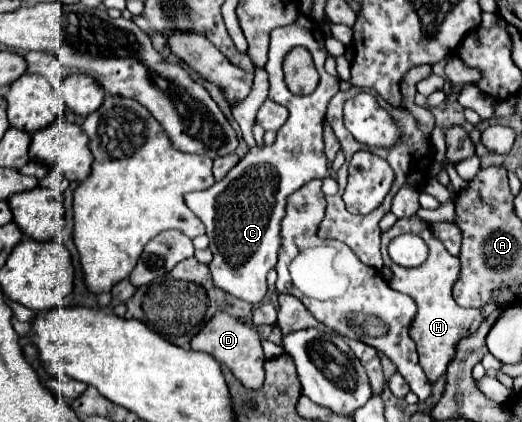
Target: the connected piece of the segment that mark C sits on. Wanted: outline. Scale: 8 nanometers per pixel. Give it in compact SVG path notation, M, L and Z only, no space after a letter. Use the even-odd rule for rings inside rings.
M298 16L294 24L274 28L270 32L270 52L266 62L266 72L270 80L268 98L286 106L290 116L282 130L276 134L272 146L254 146L248 154L212 188L190 192L184 196L186 206L204 222L206 234L210 238L210 250L214 260L210 262L210 272L214 284L236 298L250 304L260 304L266 296L266 274L276 266L276 256L280 248L280 222L286 212L286 198L302 188L314 178L328 176L328 160L322 142L322 124L330 98L338 92L338 78L324 70L324 60L328 52L324 48L324 32L316 20L308 16ZM294 46L304 46L310 50L316 70L320 74L320 84L314 94L294 96L282 78L282 52L290 52Z

